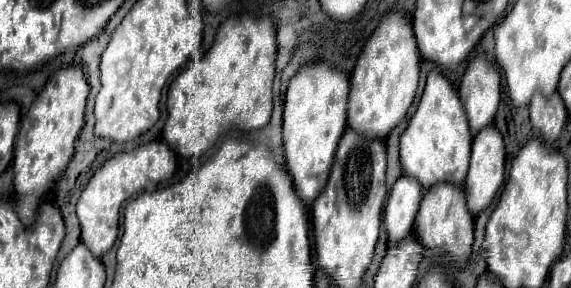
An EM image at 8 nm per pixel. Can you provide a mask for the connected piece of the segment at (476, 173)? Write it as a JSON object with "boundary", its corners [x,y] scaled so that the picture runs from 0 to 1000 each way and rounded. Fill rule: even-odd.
{"boundary":[[[858,431],[848,444],[848,458],[830,472],[823,583],[813,632],[820,722],[830,750],[837,750],[841,729],[848,729],[876,660],[883,632],[883,556],[886,528],[879,465]]]}

